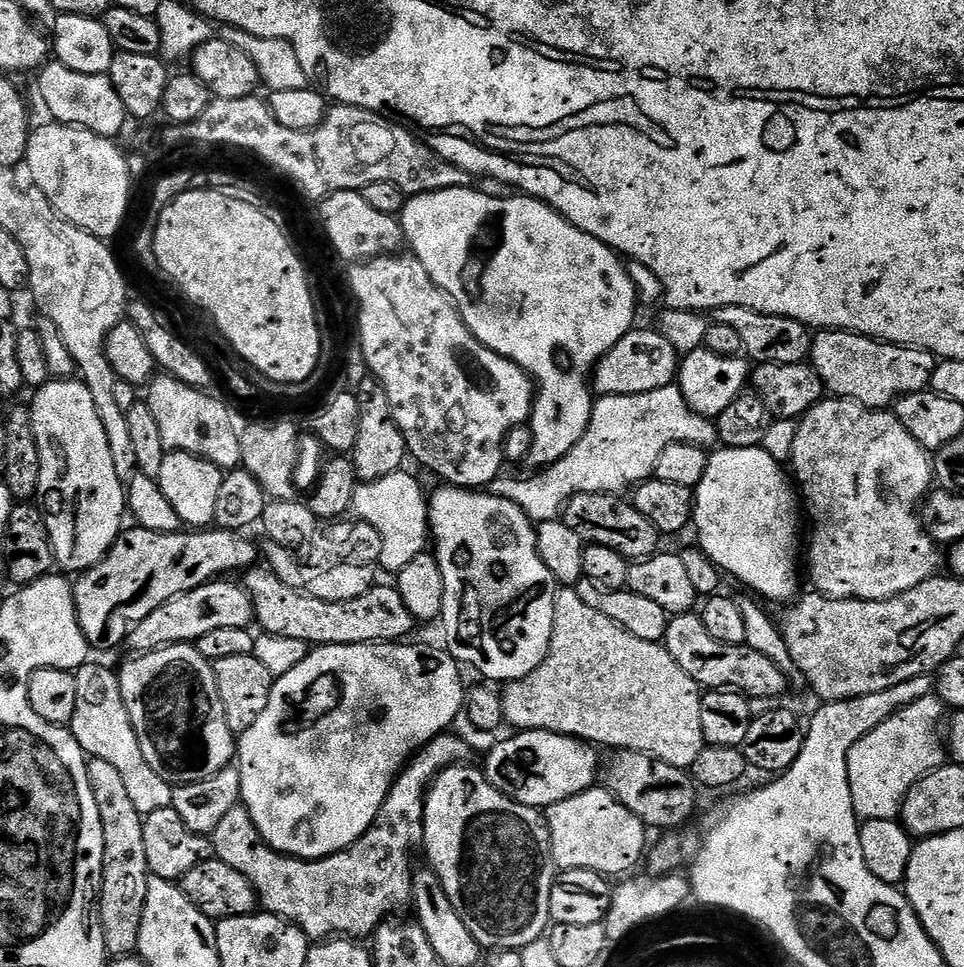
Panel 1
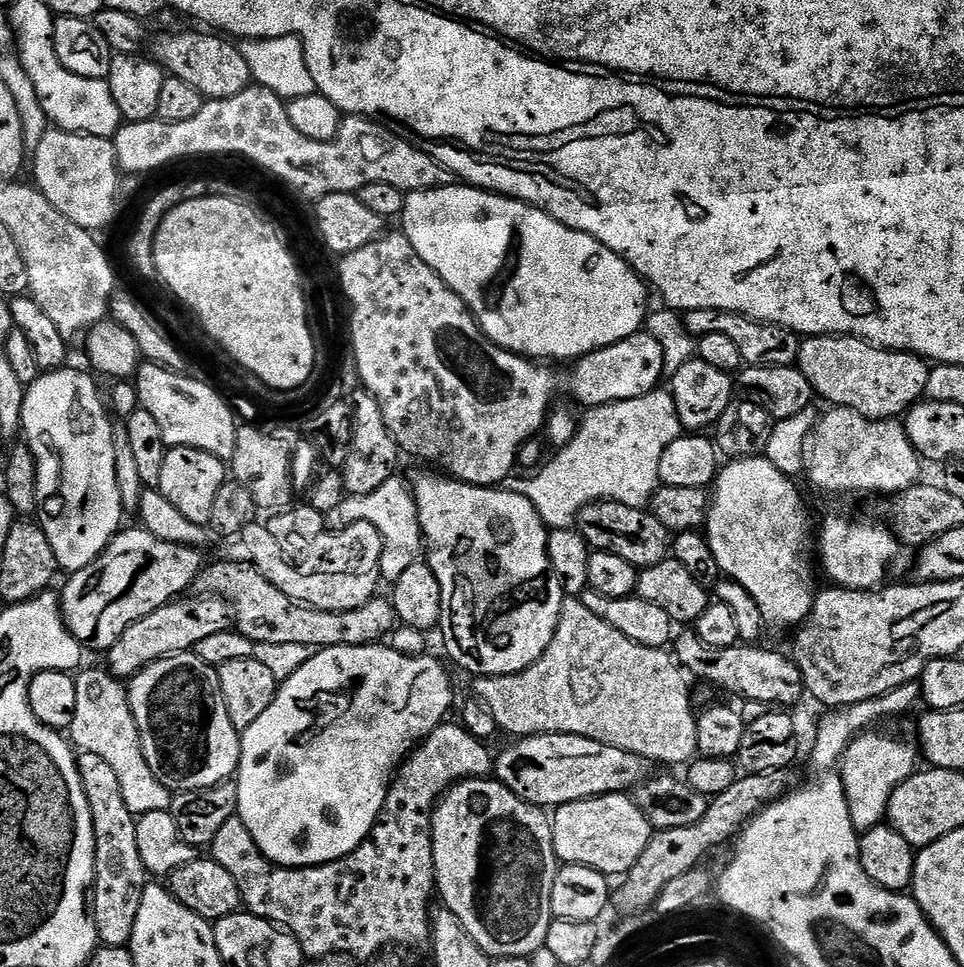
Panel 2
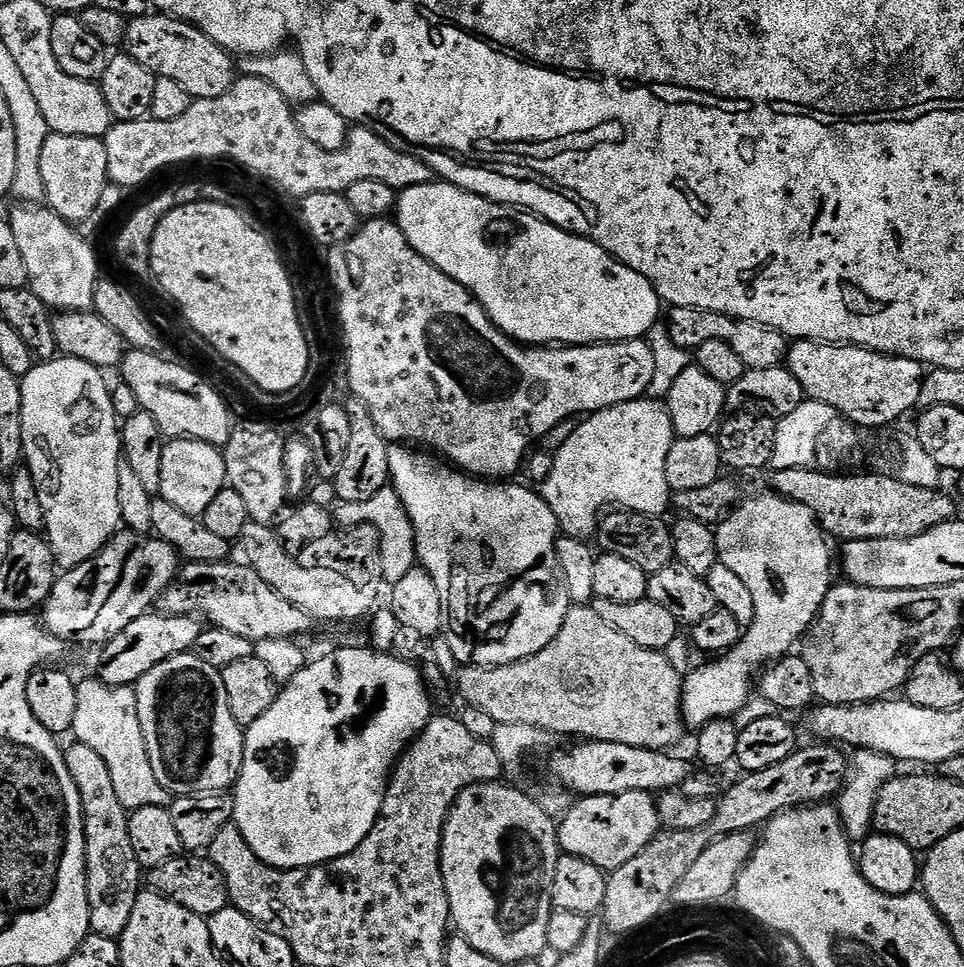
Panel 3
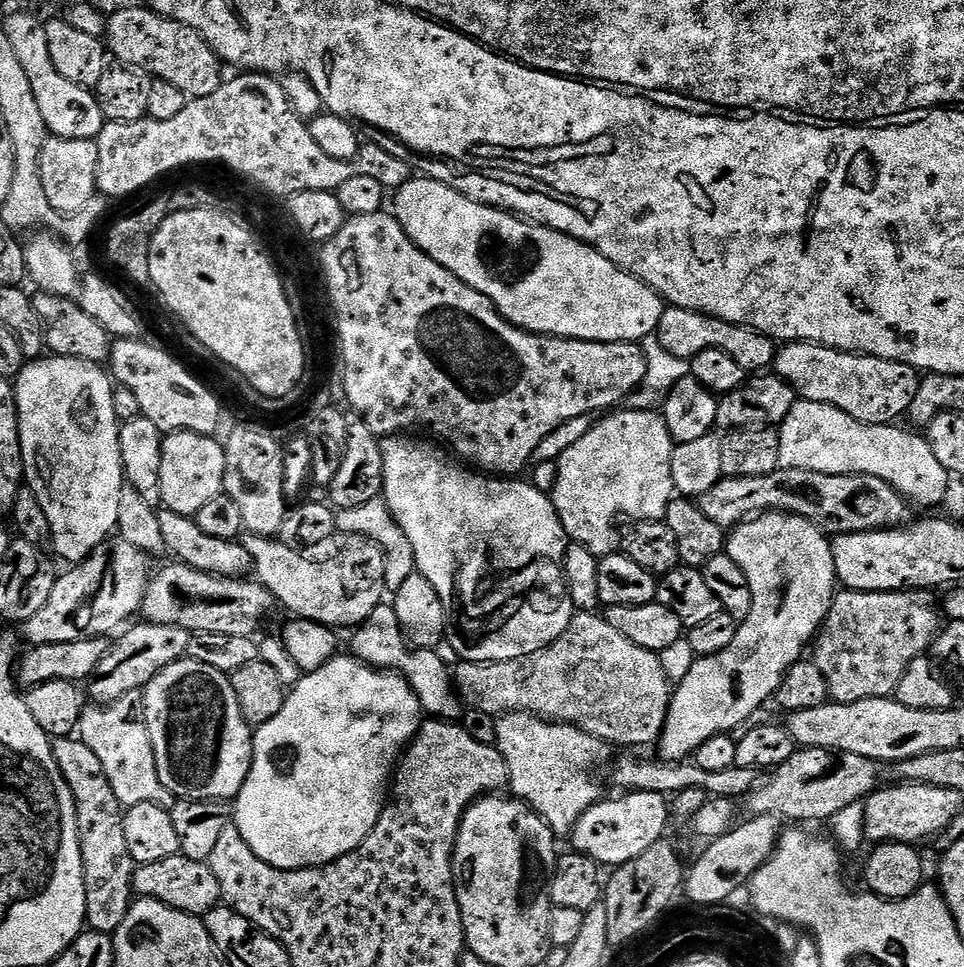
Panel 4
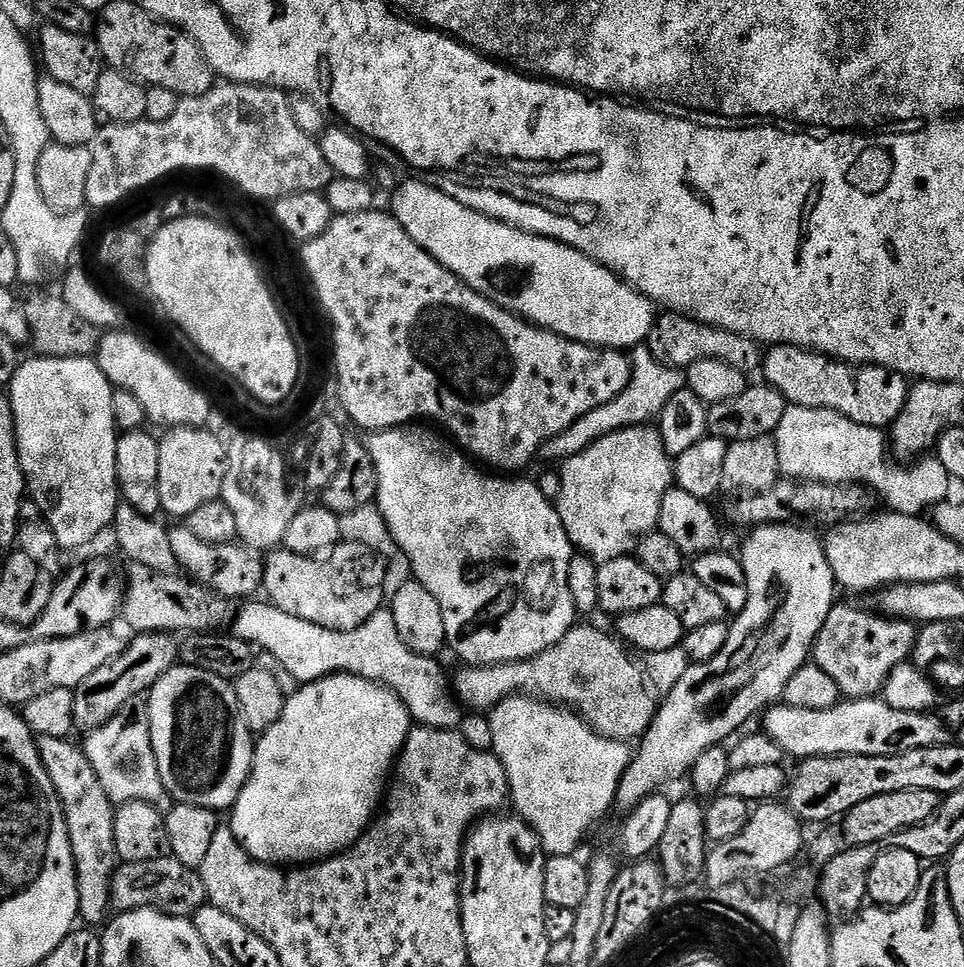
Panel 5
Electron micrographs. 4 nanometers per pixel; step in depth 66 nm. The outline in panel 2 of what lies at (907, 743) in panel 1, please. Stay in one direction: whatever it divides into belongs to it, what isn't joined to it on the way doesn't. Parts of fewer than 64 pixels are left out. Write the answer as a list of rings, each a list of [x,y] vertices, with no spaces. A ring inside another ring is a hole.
[[[869,730],[857,736],[846,749],[844,759],[840,761],[840,777],[850,808],[850,822],[854,822],[857,833],[869,832],[885,823],[890,794],[917,771],[916,756],[918,760],[915,743],[907,744],[896,736],[883,736],[880,730]]]

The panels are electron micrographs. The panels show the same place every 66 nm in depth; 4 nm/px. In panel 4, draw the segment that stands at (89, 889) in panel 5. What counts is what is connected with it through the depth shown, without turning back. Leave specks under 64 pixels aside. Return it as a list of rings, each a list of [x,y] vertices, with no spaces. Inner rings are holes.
[[[53,739],[52,753],[76,803],[82,870],[86,882],[87,927],[93,932],[114,934],[118,926],[122,926],[122,918],[126,918],[134,903],[132,875],[138,867],[130,858],[130,850],[126,847],[126,834],[122,831],[125,809],[114,795],[110,778],[106,778],[106,770],[102,770],[102,762],[98,762],[94,750],[90,750],[90,746],[86,746],[83,740]]]

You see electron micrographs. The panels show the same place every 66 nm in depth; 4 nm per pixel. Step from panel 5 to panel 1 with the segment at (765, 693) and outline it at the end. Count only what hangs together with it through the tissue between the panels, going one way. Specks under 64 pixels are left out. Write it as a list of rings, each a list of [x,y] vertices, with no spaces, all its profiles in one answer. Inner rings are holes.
[[[720,446],[709,455],[706,472],[702,474],[702,482],[698,482],[694,489],[692,518],[694,529],[696,528],[697,534],[700,535],[698,547],[712,559],[721,573],[728,575],[729,572],[734,579],[741,580],[748,588],[753,588],[748,590],[757,597],[765,596],[760,597],[765,601],[792,602],[797,599],[801,591],[799,590],[800,572],[802,576],[800,516],[802,520],[802,504],[785,465],[771,457],[764,447]]]

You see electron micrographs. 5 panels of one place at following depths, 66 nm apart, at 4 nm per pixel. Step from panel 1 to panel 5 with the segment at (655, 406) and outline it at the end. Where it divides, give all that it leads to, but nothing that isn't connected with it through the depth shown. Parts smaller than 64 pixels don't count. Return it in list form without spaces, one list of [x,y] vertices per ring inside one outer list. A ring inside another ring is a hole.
[[[639,424],[598,438],[586,450],[563,461],[559,474],[562,494],[554,503],[562,518],[562,526],[566,526],[573,549],[601,565],[619,556],[629,555],[640,537],[657,531],[662,498],[674,484],[674,460],[662,442],[659,427]]]

